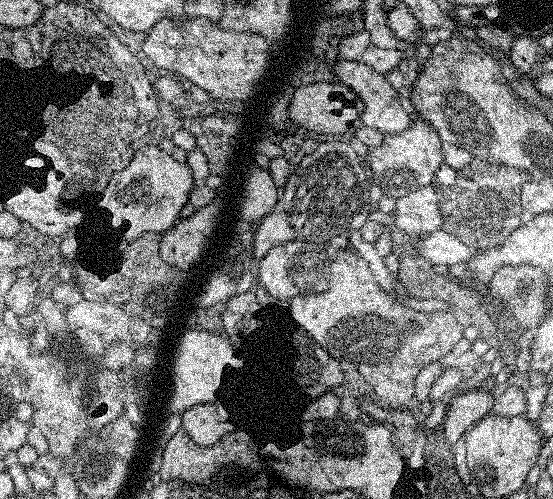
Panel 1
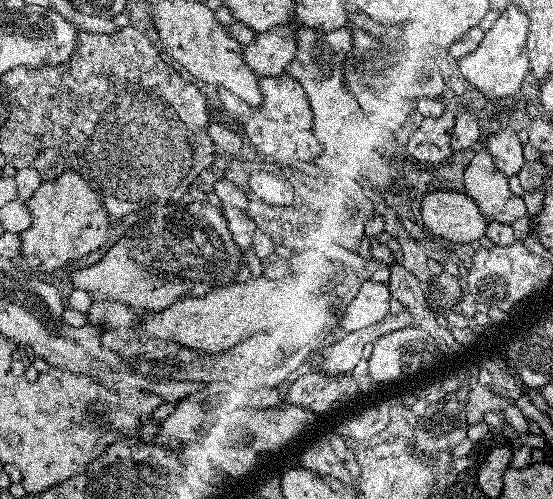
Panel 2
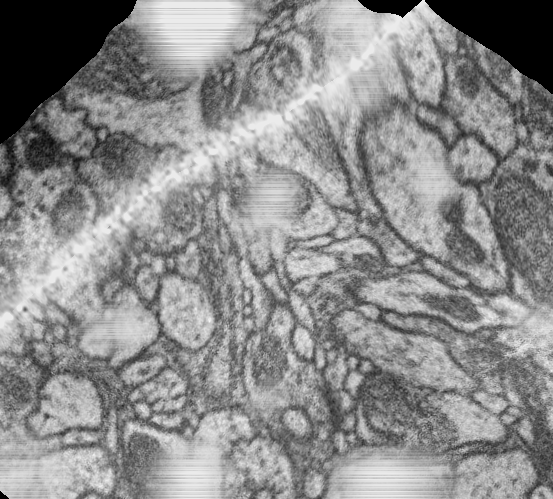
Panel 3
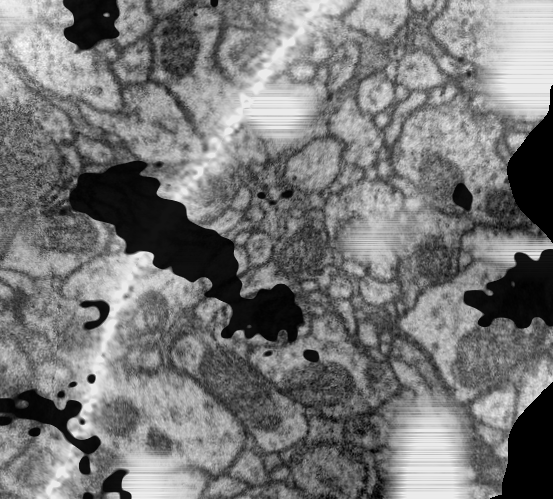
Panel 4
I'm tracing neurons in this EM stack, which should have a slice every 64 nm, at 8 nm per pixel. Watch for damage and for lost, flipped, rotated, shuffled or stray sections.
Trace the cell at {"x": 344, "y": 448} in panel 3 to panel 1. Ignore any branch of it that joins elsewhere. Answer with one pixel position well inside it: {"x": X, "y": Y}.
{"x": 183, "y": 139}

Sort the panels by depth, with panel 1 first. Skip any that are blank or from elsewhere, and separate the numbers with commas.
1, 4, 2, 3

